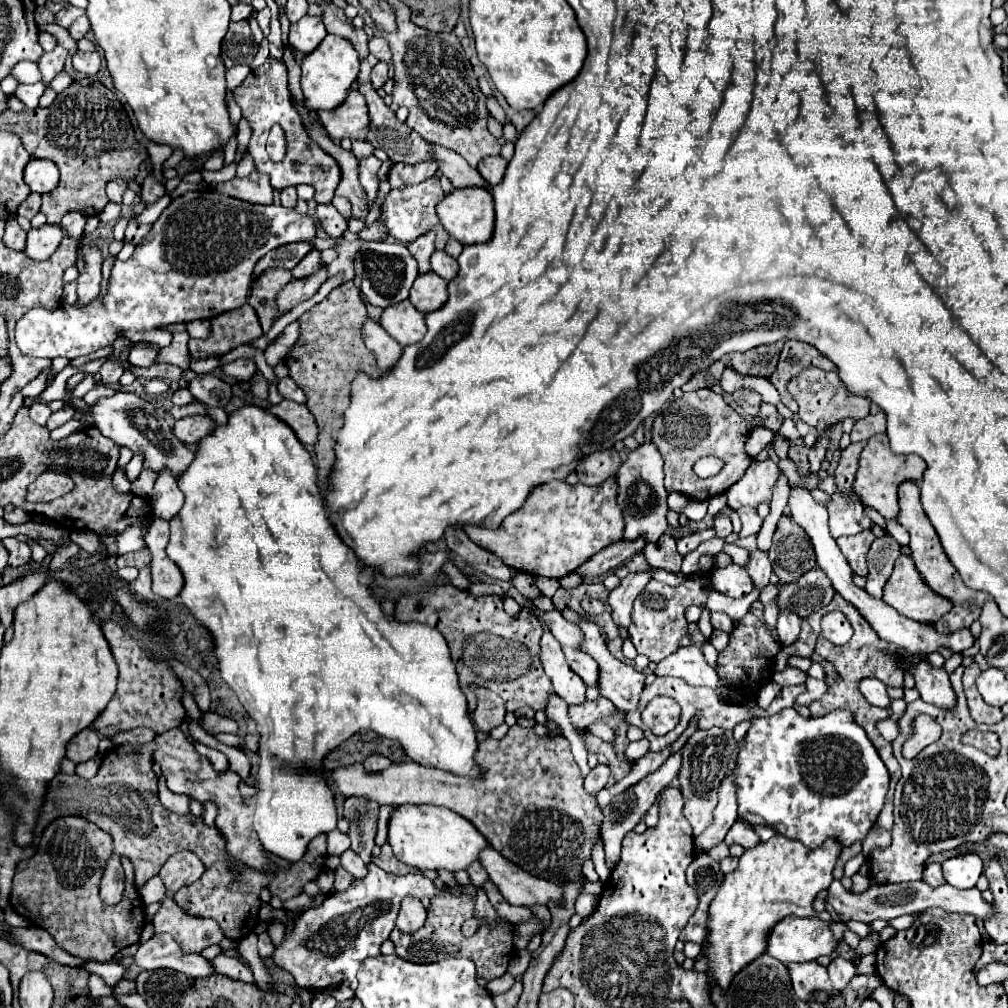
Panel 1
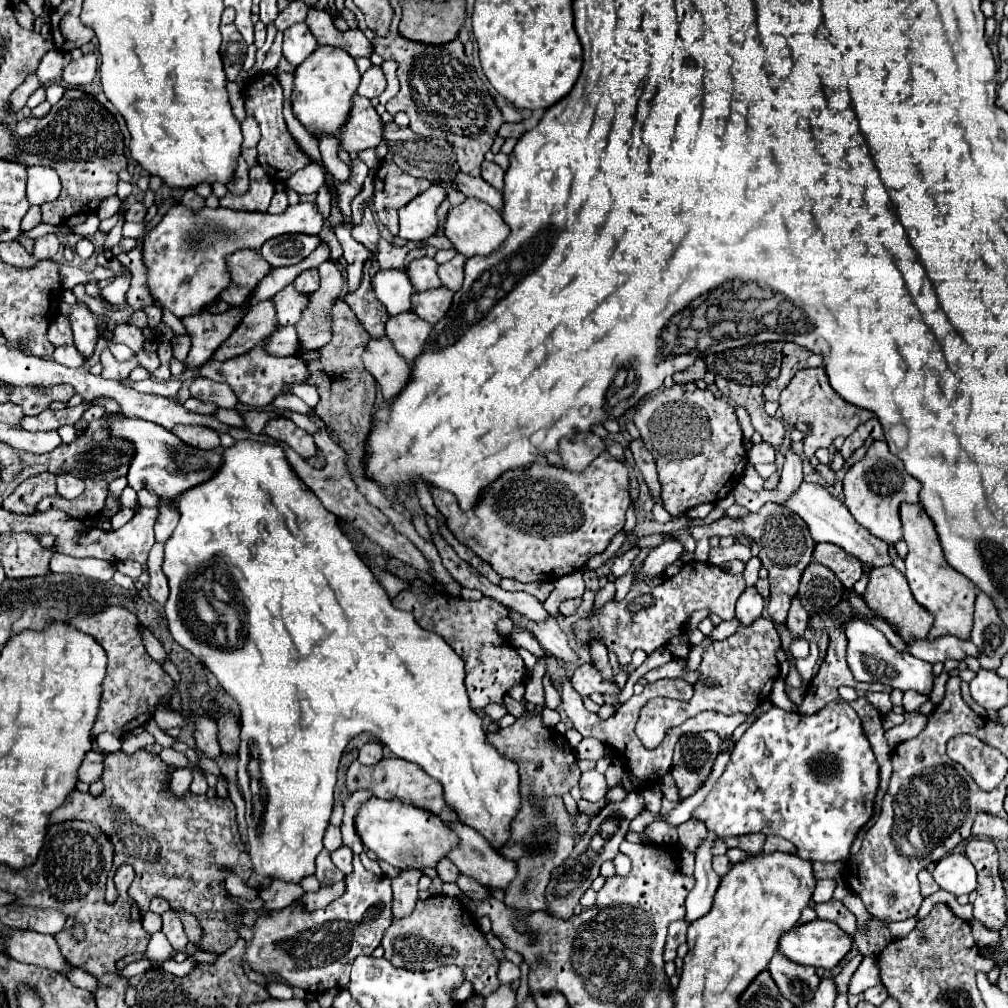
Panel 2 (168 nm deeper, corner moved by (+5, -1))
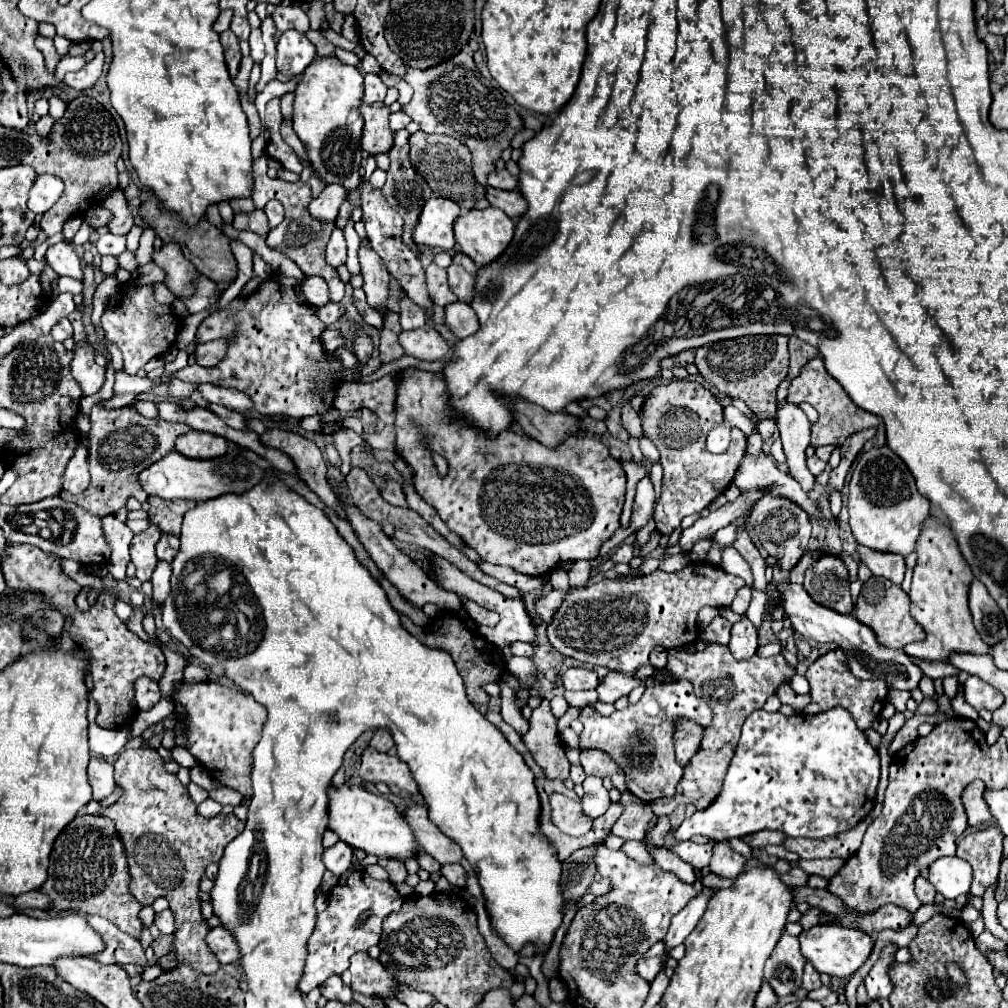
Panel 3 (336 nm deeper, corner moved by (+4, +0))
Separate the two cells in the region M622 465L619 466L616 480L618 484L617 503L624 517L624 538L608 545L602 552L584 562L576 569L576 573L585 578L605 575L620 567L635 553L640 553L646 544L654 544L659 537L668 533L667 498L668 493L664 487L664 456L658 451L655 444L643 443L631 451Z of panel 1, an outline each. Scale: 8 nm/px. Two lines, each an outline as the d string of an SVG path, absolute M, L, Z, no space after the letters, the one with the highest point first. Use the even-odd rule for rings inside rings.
M643 443L631 451L619 466L616 480L618 484L617 503L624 517L624 540L638 540L643 537L648 544L654 544L659 537L668 533L667 498L664 487L664 456L655 444Z
M643 537L638 538L638 540L619 540L608 545L608 547L602 549L602 552L595 554L591 560L580 565L576 569L576 573L584 575L585 578L611 573L630 557L635 556L635 553L642 552L646 544L648 544L648 541Z

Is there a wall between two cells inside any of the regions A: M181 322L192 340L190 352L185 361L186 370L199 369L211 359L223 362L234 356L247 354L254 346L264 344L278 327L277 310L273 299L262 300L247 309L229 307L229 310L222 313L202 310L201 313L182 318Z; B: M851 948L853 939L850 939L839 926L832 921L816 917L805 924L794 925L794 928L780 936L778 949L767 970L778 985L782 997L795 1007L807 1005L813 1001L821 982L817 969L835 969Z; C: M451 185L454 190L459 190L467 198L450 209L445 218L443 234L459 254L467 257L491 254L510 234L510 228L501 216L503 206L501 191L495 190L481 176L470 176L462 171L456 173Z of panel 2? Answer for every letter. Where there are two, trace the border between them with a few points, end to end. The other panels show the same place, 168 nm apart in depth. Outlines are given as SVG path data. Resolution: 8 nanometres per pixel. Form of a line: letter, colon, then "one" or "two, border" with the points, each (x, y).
A: two, border (247, 309), (229, 336), (213, 352), (213, 358)
B: two, border (777, 950), (791, 961), (802, 965), (811, 965), (816, 969)
C: two, border (467, 197), (477, 197), (500, 211)

